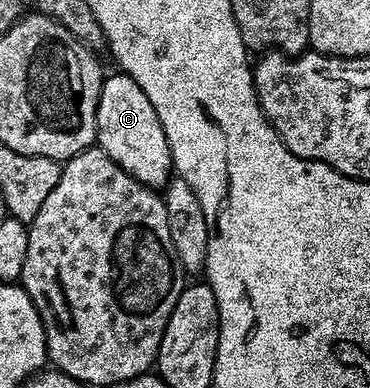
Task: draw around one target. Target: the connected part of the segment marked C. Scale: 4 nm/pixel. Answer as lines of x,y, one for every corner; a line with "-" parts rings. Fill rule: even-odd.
106,75
101,82
97,103
96,143
119,167
127,170
131,178
148,188
163,190
169,185
175,169
167,134
163,134
163,126
159,122
159,114
155,114
155,106
147,102
147,94
139,90
131,77
116,75

